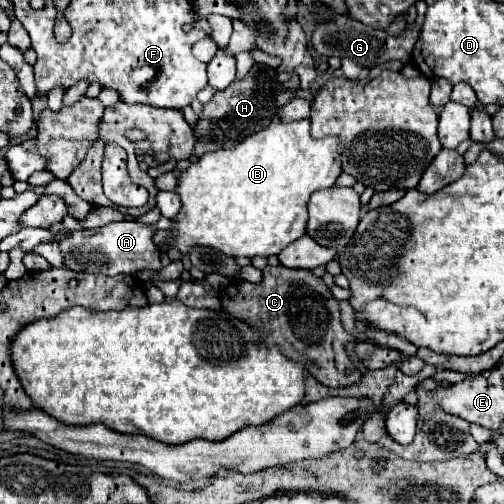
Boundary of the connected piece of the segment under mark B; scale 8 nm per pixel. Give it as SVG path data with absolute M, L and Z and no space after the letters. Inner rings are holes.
M309 120L277 124L271 122L265 130L251 134L235 148L215 150L191 162L177 176L175 194L181 198L181 210L171 220L171 242L167 248L177 248L181 254L189 254L195 246L215 248L227 256L273 256L285 246L305 234L307 224L307 200L315 190L331 188L341 174L341 158L337 152L337 138L315 140L309 134Z

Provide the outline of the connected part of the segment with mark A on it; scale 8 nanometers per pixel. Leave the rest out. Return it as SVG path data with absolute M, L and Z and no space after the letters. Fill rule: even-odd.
M135 220L111 222L101 228L87 228L87 230L77 230L77 232L71 232L63 226L63 222L57 222L49 230L61 248L63 266L73 272L83 270L91 274L117 276L117 274L137 274L141 270L161 270L159 250L151 240L155 230ZM59 234L65 234L65 236L59 238Z

